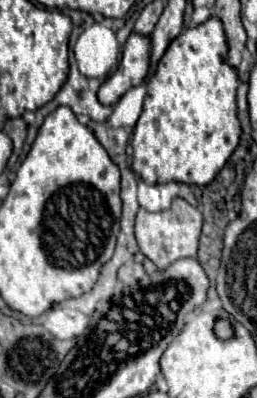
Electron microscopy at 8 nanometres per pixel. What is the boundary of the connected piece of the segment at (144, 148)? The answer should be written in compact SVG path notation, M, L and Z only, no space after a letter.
M208 18L196 28L186 28L178 38L172 40L166 54L160 58L154 76L148 82L148 94L144 100L142 114L132 132L132 170L148 184L182 182L206 186L222 170L232 156L240 138L240 122L236 118L236 70L226 62L228 48L222 22Z

